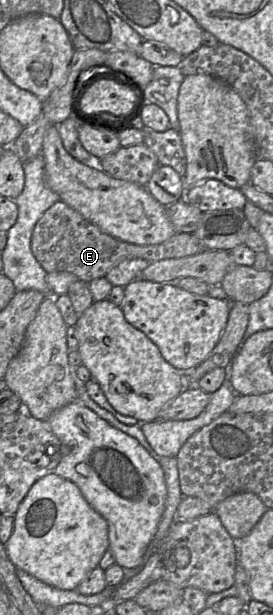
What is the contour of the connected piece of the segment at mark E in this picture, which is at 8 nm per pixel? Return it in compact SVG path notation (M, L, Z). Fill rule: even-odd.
M62 201L53 204L37 221L32 233L31 249L47 273L68 272L87 283L106 276L109 270L124 260L140 258L153 263L169 258L192 256L206 250L193 233L175 233L157 245L140 246L118 240L103 233Z

